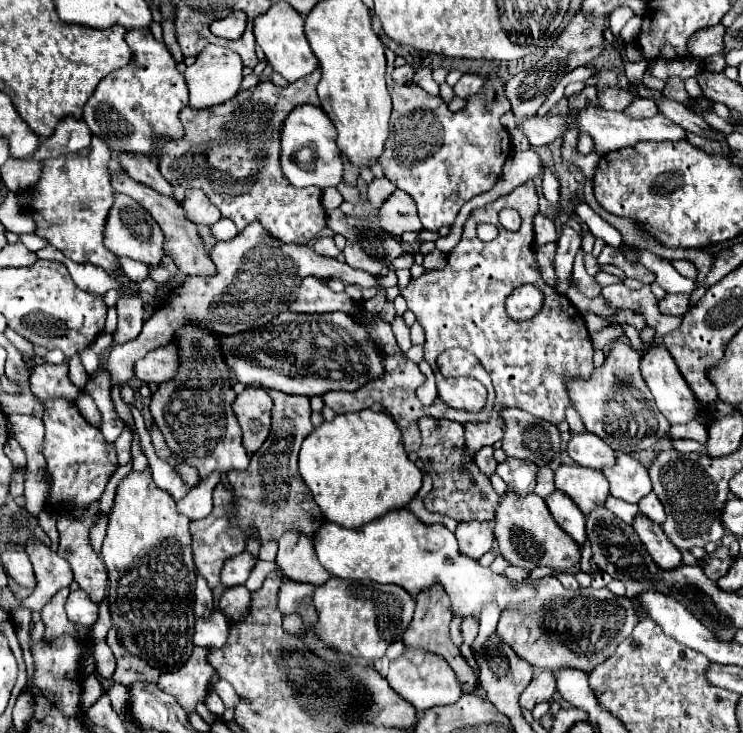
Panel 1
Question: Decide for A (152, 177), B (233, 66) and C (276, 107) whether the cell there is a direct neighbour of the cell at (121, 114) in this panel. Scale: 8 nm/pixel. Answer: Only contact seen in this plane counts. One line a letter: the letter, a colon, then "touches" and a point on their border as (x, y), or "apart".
A: touches (135, 154)
B: touches (187, 88)
C: touches (182, 126)

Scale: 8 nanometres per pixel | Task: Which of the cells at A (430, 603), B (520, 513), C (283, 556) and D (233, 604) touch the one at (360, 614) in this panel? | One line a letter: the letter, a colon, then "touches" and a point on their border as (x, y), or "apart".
A: touches (410, 619)
B: apart
C: touches (322, 583)
D: apart

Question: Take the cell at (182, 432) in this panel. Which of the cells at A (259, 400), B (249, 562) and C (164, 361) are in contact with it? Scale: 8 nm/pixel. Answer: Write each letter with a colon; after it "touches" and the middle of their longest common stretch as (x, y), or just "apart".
A: touches (239, 426)
B: apart
C: touches (178, 365)

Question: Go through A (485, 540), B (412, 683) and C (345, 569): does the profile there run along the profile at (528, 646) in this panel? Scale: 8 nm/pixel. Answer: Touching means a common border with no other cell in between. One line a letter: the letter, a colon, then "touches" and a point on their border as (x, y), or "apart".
A: apart
B: apart
C: touches (523, 601)

